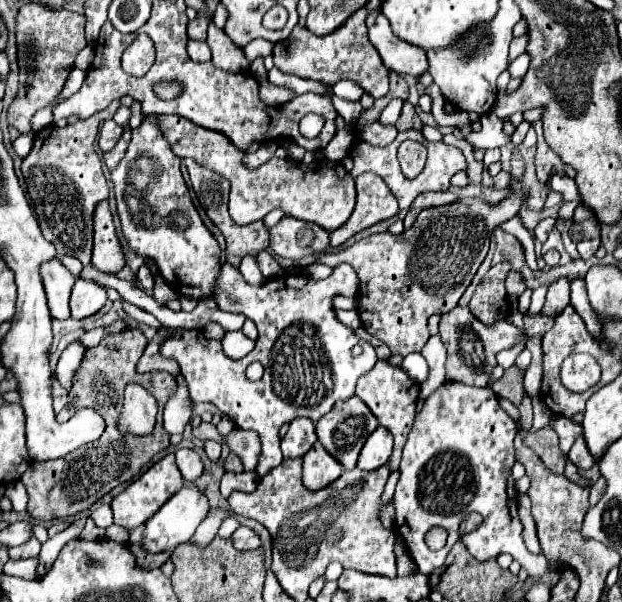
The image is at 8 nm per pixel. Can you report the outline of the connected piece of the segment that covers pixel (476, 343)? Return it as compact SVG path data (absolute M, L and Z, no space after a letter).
M457 305L453 311L441 317L439 337L447 347L447 363L445 363L447 381L457 381L473 387L487 387L491 385L491 375L493 375L493 369L497 367L495 355L501 349L513 347L521 339L521 333L515 325L507 321L497 321L497 325L487 327L473 317L469 307Z

